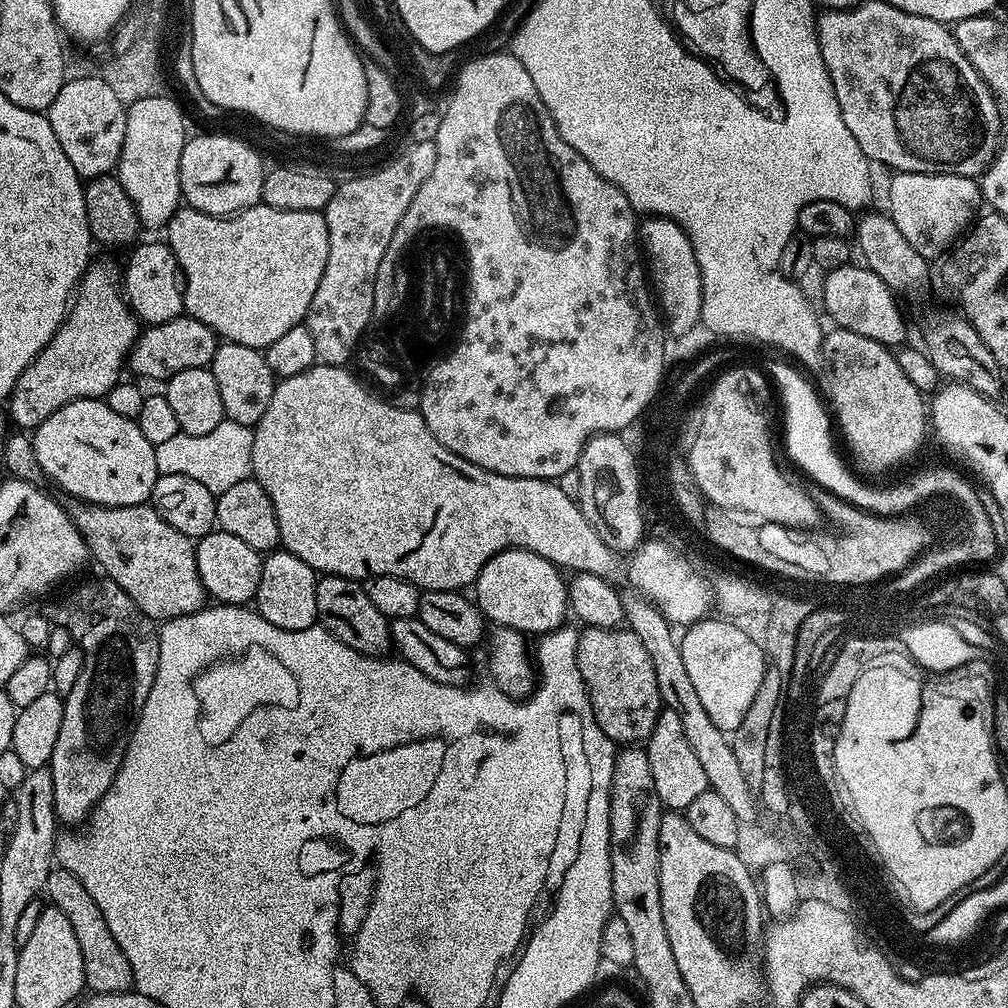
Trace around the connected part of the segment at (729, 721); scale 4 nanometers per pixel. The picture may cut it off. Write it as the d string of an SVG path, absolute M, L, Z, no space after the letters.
M705 618L697 624L687 625L685 632L688 633L679 637L682 662L714 726L731 734L738 730L742 718L746 718L746 710L750 710L750 702L754 702L754 694L758 694L758 686L762 686L766 657L763 647L757 641L755 644L739 628L739 623L725 618L712 619Z

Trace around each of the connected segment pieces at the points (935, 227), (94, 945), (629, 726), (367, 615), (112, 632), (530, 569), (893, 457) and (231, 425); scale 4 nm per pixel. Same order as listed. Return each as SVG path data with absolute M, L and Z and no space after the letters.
M896 172L888 188L887 211L906 242L925 258L943 257L969 231L982 208L979 183L970 176Z
M56 866L46 878L43 895L48 896L47 903L51 907L66 914L66 919L70 921L70 926L74 930L74 938L78 938L78 946L82 950L85 985L89 989L92 988L93 993L114 994L129 991L133 987L130 962L126 959L126 954L122 954L122 946L118 946L114 934L110 934L106 918L102 918L102 910L98 910L98 902L90 898L86 886L82 886L82 882L78 882L78 878L70 874L70 870Z
M585 627L580 632L576 647L576 661L582 674L582 680L588 691L590 706L594 710L594 718L612 743L617 746L640 746L654 734L655 723L658 722L662 711L662 701L658 690L658 674L654 674L654 662L650 660L650 653L638 634L628 631L627 627L618 628L590 628Z
M321 575L316 581L316 593L318 594L316 619L319 627L334 634L334 638L346 642L346 646L367 656L384 656L387 648L393 647L390 621L380 613L378 606L374 606L374 602L370 602L361 581L351 580L345 576Z
M101 579L78 585L57 606L56 618L54 616L55 623L70 632L75 647L80 648L84 655L82 674L78 674L78 682L74 682L72 689L63 697L62 730L58 730L58 742L54 742L50 765L54 778L56 818L61 825L76 826L87 821L97 802L110 790L128 748L132 729L136 726L136 718L146 702L146 694L150 694L150 686L154 686L158 670L160 634L157 621L144 614L115 581Z
M508 548L505 552L494 554L486 566L478 574L474 585L474 599L485 621L501 628L513 628L532 638L539 638L545 632L553 632L555 628L561 627L565 623L564 619L569 619L570 609L568 607L568 586L561 569L555 564L551 564L546 558L534 554L528 548Z
M833 327L831 331L824 338L822 360L826 368L828 364L828 392L832 395L830 408L838 425L839 435L840 432L844 435L853 458L866 471L888 472L891 468L906 463L923 446L924 435L929 435L930 416L926 411L925 393L919 392L914 382L910 382L910 378L902 374L902 366L898 366L891 347L870 338L862 338L862 334L854 334L845 328Z
M227 418L210 434L191 436L185 432L167 442L155 445L155 466L159 475L185 474L206 486L213 495L217 496L237 482L252 476L252 434L253 429L242 426Z

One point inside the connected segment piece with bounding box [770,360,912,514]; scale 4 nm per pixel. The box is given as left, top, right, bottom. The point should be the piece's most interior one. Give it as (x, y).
(807, 435)

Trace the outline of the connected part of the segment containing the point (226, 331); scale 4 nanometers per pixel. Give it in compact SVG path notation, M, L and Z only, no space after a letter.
M261 202L234 216L218 217L181 206L168 219L167 232L166 242L180 263L184 311L214 329L217 337L230 344L263 350L286 330L305 323L314 290L318 290L322 270L326 270L328 235L323 212L274 210Z

